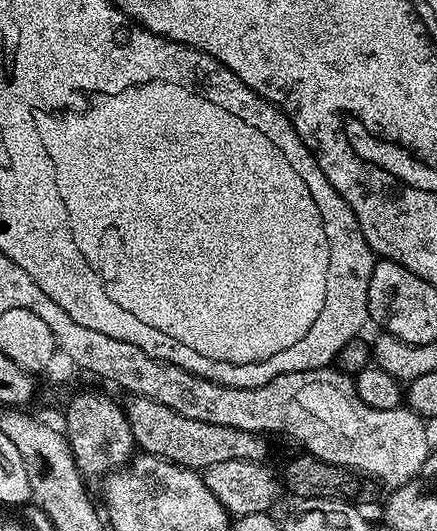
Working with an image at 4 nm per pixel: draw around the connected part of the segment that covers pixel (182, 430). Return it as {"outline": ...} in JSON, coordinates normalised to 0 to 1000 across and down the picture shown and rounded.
{"outline":[[[297,748],[281,770],[300,798],[307,834],[330,853],[352,855],[384,870],[426,878],[432,885],[467,889],[483,874],[517,866],[565,866],[568,870],[609,868],[616,840],[609,819],[565,814],[551,806],[510,806],[510,798],[465,798],[465,791],[435,791],[410,783],[410,776],[364,761],[364,753]]]}

